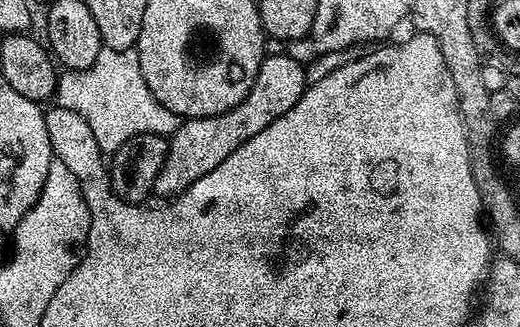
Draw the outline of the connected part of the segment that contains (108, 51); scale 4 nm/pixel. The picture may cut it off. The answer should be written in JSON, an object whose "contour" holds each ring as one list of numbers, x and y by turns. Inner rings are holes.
{"contour":[[102,48,97,54,97,59,93,61,93,66,86,70,64,71,55,81,55,95,58,107,65,110,77,110,85,122,93,129,93,138,97,138,97,146,105,154,114,154,118,148,127,140,132,140,134,136,144,136,150,132,156,132,158,136,170,137,172,132,179,129,181,120,157,98,153,98,153,90,145,86,145,74,141,74,141,62,139,54,135,48,117,50,116,48]]}

